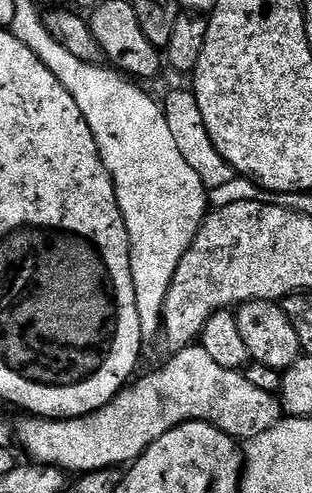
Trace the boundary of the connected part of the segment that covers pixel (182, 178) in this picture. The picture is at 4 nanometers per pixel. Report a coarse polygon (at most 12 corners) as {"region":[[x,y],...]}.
{"region":[[21,38],[72,93],[128,229],[143,336],[208,214],[158,99]]}

